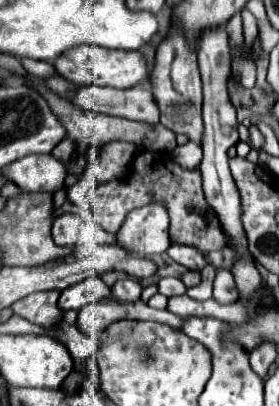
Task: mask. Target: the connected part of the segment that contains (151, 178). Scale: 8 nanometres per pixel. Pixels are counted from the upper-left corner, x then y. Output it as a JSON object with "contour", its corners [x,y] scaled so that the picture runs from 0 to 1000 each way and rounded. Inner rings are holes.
{"contour":[[[505,377],[484,401],[477,421],[455,441],[419,441],[391,451],[355,451],[333,470],[312,475],[319,515],[333,525],[333,539],[391,574],[419,574],[448,530],[477,510],[513,510],[541,495],[584,495],[599,505],[606,534],[613,534],[613,594],[649,603],[692,603],[735,623],[821,608],[806,594],[806,579],[792,569],[785,539],[763,525],[763,515],[742,505],[728,461],[720,461],[720,426],[713,416],[677,421],[649,416],[606,382],[577,377]]]}

